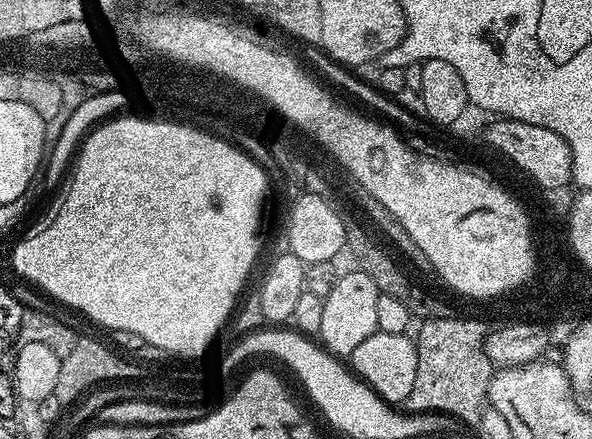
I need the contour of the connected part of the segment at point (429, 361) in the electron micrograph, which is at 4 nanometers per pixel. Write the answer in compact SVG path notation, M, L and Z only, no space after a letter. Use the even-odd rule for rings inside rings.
M459 314L450 317L425 319L420 325L420 333L415 333L418 350L418 374L414 380L414 390L408 395L406 408L412 414L443 414L457 418L479 417L488 404L488 394L492 386L494 365L486 351L486 327L480 320L463 320Z

